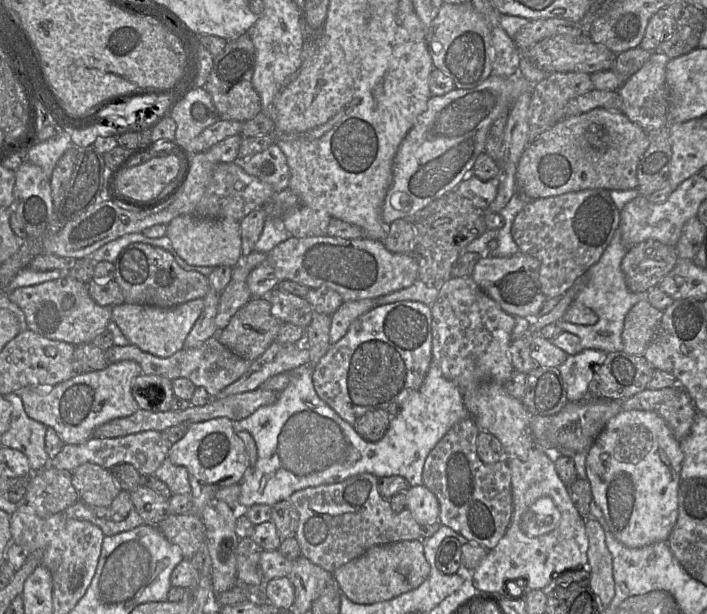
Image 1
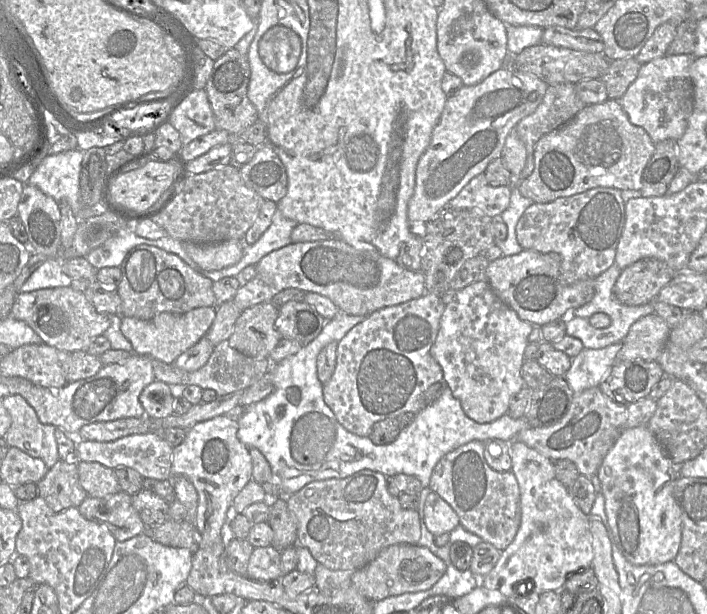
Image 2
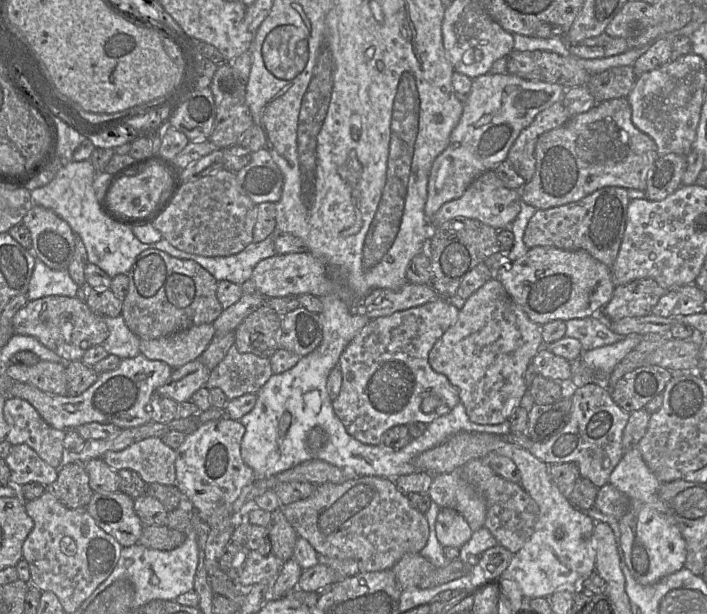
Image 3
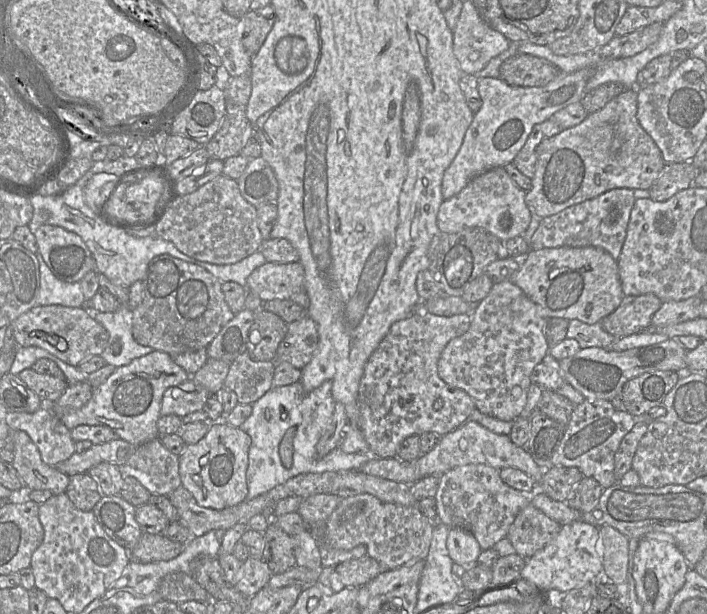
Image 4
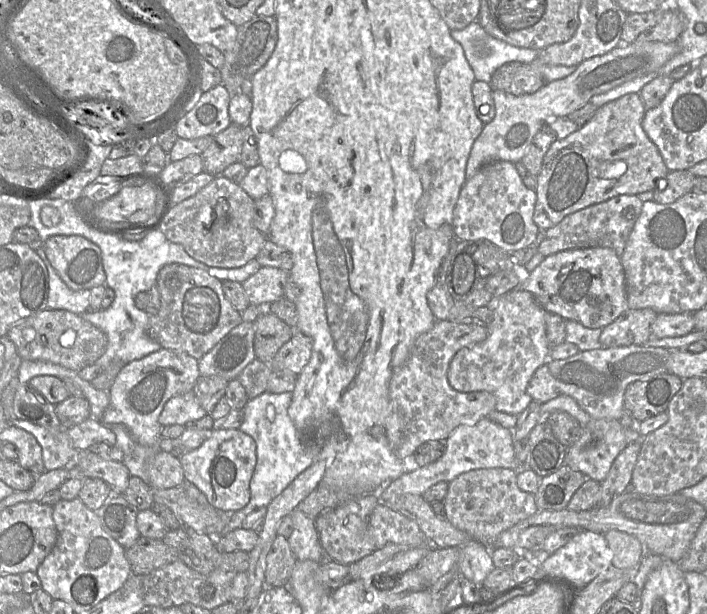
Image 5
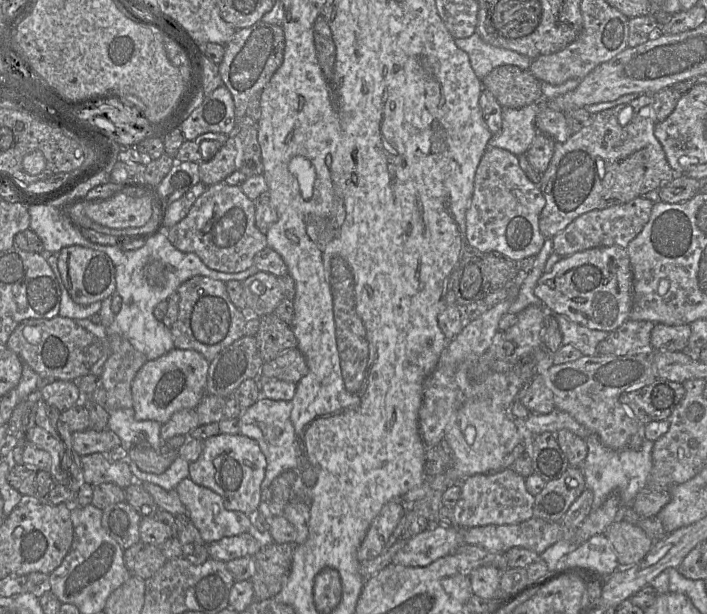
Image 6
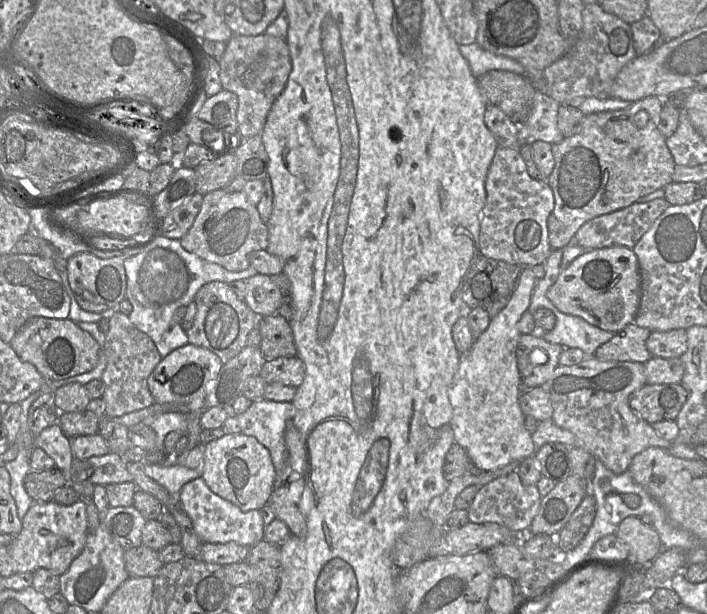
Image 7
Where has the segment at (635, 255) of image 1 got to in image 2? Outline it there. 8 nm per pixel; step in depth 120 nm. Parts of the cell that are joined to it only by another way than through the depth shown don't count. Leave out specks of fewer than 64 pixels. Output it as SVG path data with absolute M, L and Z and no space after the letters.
M642 258L621 270L613 293L624 305L640 306L654 302L660 290L676 272L656 258Z

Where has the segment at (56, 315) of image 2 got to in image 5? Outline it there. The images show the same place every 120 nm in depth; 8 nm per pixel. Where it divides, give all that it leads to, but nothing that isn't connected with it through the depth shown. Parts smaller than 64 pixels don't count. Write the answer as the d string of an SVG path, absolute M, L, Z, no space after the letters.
M44 310L13 324L7 334L23 360L46 361L79 372L94 364L107 348L105 333L67 310Z

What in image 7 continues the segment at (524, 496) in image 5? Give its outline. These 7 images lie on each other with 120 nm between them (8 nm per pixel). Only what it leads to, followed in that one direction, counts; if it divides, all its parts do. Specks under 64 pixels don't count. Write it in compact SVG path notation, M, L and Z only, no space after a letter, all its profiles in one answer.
M516 471L499 477L481 487L468 508L469 522L497 523L513 532L527 531L540 506L541 496L536 485L524 485Z

